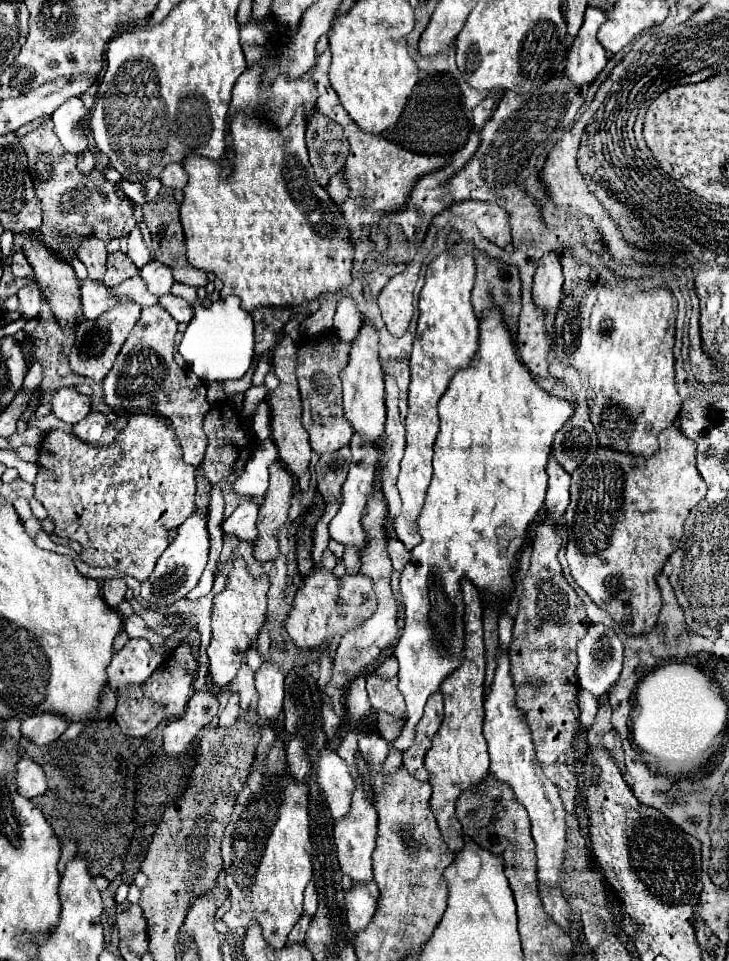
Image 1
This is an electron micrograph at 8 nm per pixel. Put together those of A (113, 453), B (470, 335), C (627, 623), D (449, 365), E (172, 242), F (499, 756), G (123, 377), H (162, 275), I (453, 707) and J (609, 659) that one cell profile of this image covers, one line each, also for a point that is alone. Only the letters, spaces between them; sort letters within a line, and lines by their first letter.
A
B D
C
E
F
G
H
I
J

